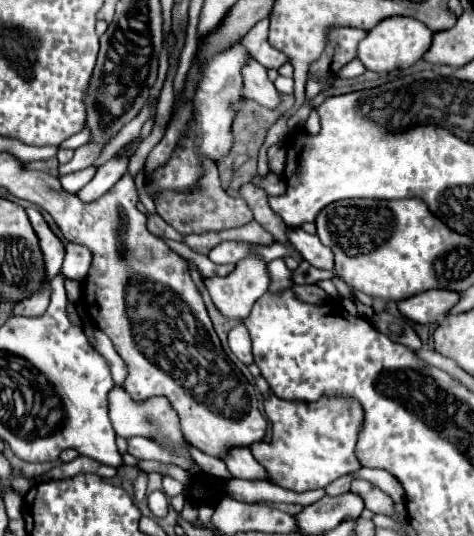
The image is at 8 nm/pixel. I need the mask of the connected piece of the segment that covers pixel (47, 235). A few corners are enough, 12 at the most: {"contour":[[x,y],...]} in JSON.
{"contour":[[37,208],[29,220],[45,254],[47,276],[61,270],[63,242],[53,234]]}

